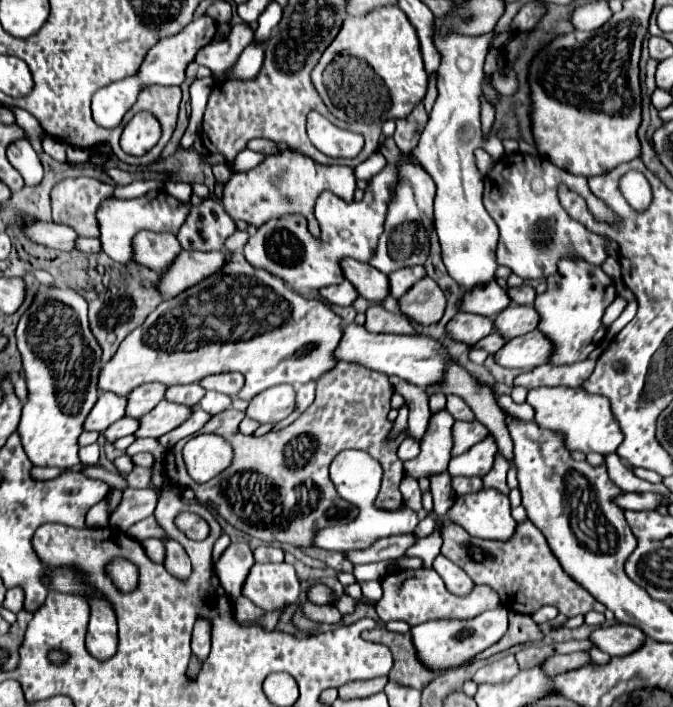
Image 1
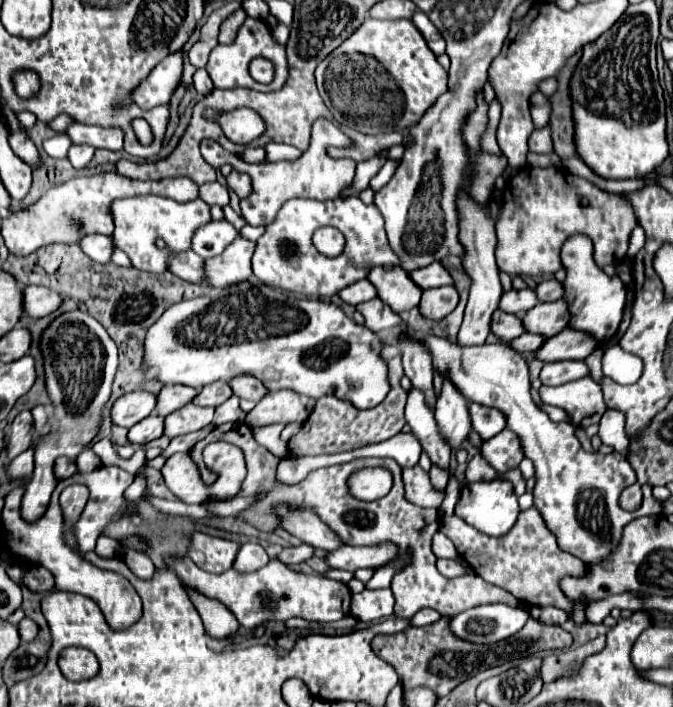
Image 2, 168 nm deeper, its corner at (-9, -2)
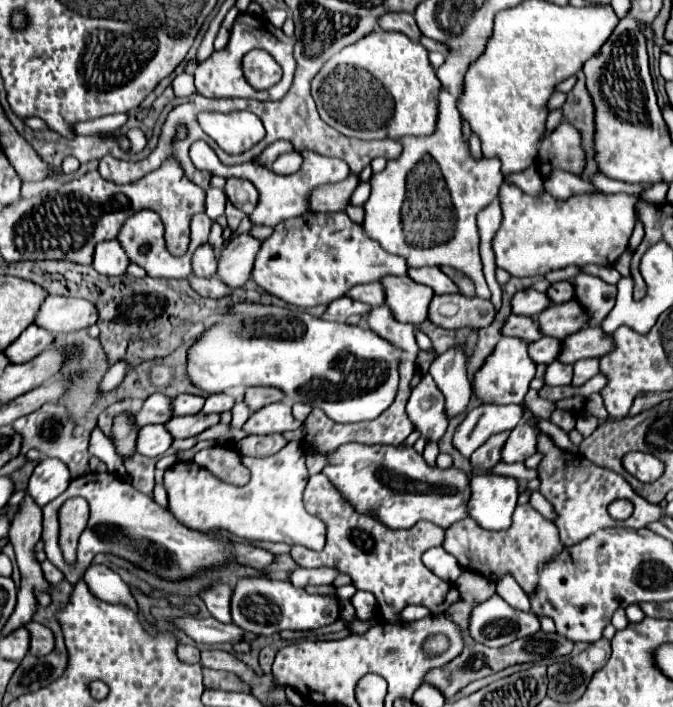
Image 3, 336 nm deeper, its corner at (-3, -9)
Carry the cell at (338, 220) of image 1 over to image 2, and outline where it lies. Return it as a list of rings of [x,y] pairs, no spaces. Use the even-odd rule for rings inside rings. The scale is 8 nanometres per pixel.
[[[359,197],[331,201],[287,201],[257,241],[257,249],[253,253],[253,273],[257,279],[265,285],[299,291],[309,297],[331,297],[347,285],[365,279],[369,269],[377,265],[399,265],[399,261],[387,241],[379,209],[375,205],[363,205]],[[325,225],[337,227],[345,235],[345,249],[333,259],[321,255],[311,243],[313,231]]]

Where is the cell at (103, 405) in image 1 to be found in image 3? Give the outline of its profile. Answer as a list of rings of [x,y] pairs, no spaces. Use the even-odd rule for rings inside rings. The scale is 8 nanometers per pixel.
[[[153,394],[149,396],[143,406],[135,412],[135,424],[145,426],[145,424],[165,424],[171,418],[171,402],[163,394]]]

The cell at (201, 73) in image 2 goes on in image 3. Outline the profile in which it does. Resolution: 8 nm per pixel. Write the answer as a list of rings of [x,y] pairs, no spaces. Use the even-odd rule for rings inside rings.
[[[179,74],[179,76],[173,80],[173,90],[175,90],[175,96],[179,96],[179,98],[187,98],[187,96],[195,94],[193,76],[191,76],[191,74]]]

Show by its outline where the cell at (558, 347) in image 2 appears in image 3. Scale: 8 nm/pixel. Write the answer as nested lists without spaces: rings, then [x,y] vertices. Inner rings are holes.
[[[583,328],[561,342],[561,352],[557,356],[563,364],[575,364],[581,358],[605,356],[613,348],[613,338],[605,336],[601,328]]]

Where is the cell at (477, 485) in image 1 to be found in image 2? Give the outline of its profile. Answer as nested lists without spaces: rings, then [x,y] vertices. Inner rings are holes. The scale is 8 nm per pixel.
[[[477,453],[469,463],[467,463],[467,471],[465,471],[467,483],[475,483],[475,481],[493,481],[493,477],[499,477],[497,471],[481,457],[481,453]]]

